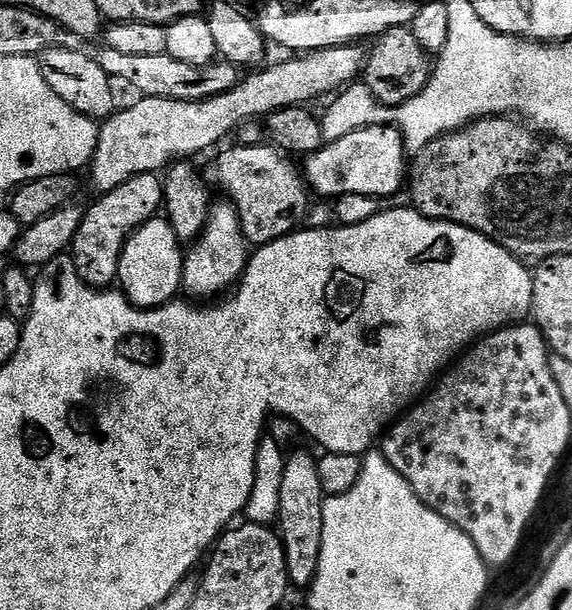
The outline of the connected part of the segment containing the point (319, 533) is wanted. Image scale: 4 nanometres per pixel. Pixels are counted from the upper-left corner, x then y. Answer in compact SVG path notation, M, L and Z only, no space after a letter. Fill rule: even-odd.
M306 450L291 453L284 468L276 523L277 533L282 539L291 587L309 588L314 584L314 577L320 564L320 548L324 540L324 504L327 497L324 488L320 488L318 458Z

